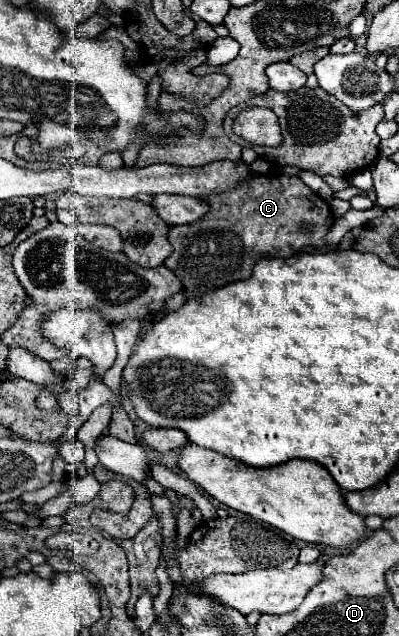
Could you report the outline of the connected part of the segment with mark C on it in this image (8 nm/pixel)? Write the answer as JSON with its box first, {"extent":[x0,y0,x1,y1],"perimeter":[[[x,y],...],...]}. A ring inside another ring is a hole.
{"extent":[165,175,335,299],"perimeter":[[[257,175],[257,179],[249,179],[245,187],[237,187],[237,191],[225,191],[225,195],[209,195],[211,211],[205,215],[205,219],[189,225],[177,225],[171,227],[169,237],[173,245],[171,257],[165,259],[165,265],[181,279],[187,299],[197,297],[201,293],[207,293],[211,289],[223,287],[233,281],[247,279],[251,275],[253,265],[257,259],[265,257],[291,257],[299,253],[303,247],[325,247],[325,235],[329,233],[331,225],[335,223],[331,207],[325,199],[321,199],[317,193],[313,193],[299,177],[285,177],[285,175]],[[311,223],[315,235],[301,235],[301,225]]]}

